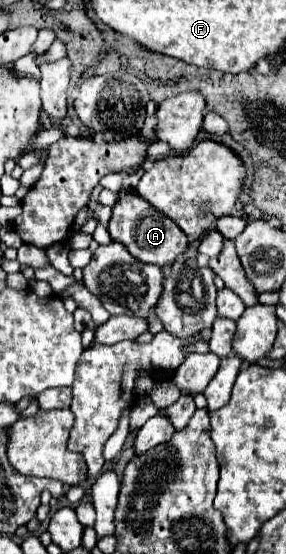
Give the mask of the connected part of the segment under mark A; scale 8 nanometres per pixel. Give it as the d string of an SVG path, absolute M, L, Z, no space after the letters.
M134 187L122 189L116 205L112 207L108 231L110 231L112 239L124 243L126 249L130 253L134 253L134 257L138 261L154 263L158 267L172 265L176 261L176 257L182 255L188 247L188 237L184 235L184 231L174 221L170 221L164 213L158 213L158 209L154 209L148 201L142 201L142 197L138 197Z

